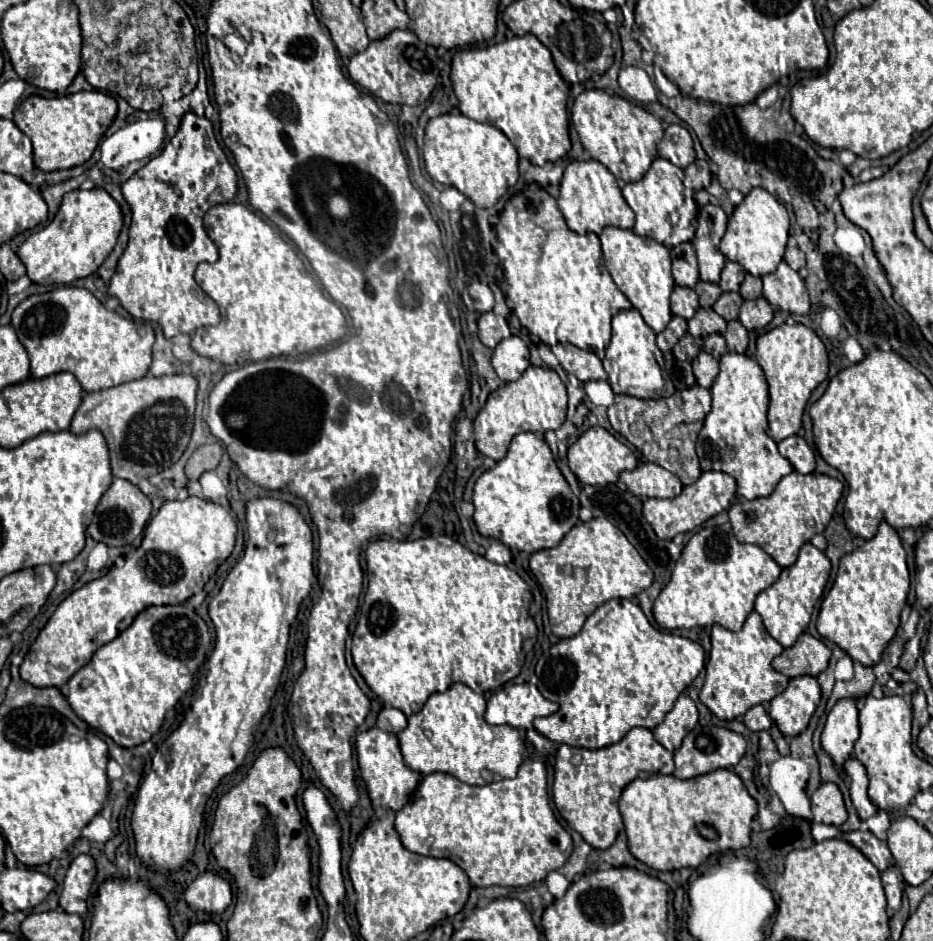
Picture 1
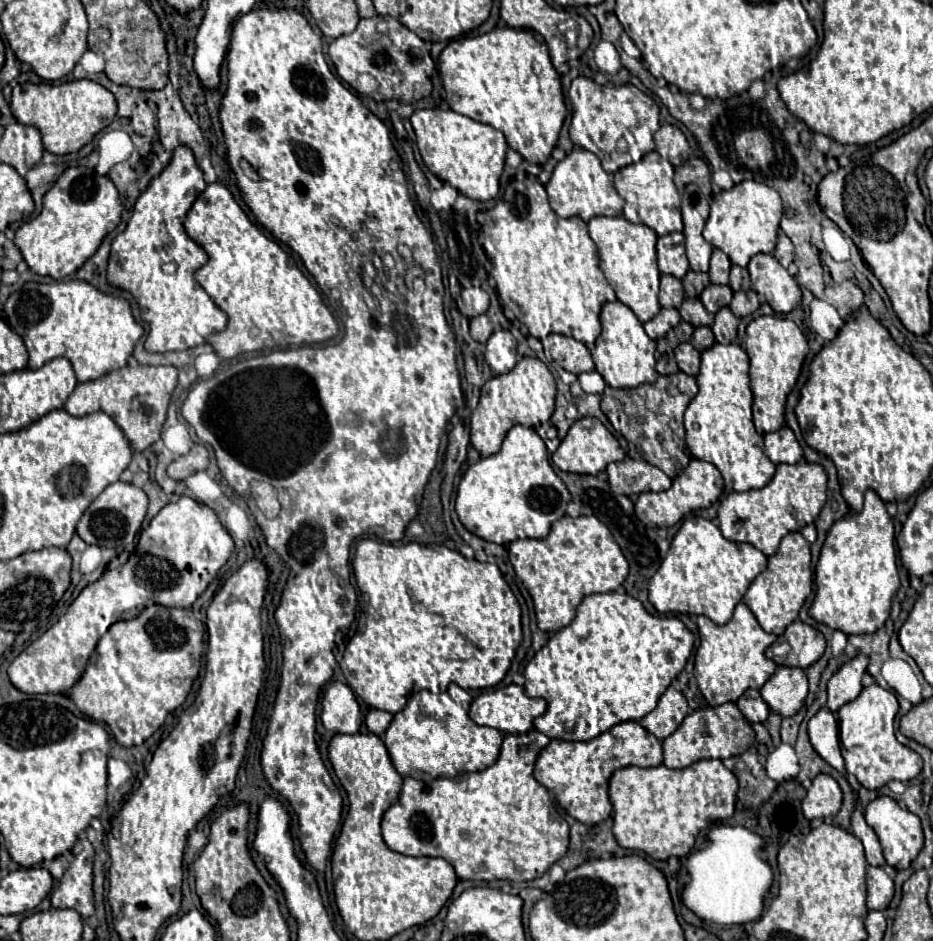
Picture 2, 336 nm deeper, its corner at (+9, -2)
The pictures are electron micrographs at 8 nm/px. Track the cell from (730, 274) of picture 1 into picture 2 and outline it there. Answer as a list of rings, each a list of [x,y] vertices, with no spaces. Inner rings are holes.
[[[713,249],[711,265],[709,265],[709,277],[711,277],[711,283],[727,285],[727,283],[729,283],[729,269],[731,269],[729,257],[727,257],[721,249]]]

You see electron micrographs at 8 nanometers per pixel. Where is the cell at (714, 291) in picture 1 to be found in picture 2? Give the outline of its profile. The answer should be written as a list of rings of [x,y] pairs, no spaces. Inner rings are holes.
[[[687,271],[687,275],[681,279],[685,287],[685,295],[689,299],[695,299],[701,295],[701,291],[711,283],[707,273],[697,273],[697,271]]]

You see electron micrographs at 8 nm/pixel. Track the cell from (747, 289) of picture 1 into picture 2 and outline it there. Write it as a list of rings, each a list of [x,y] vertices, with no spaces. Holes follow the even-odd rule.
[[[731,267],[731,279],[729,279],[729,287],[733,291],[741,291],[741,289],[749,289],[749,273],[745,267]]]

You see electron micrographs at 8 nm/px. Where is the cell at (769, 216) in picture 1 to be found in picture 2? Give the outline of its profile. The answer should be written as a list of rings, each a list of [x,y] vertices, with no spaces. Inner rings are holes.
[[[741,181],[733,185],[729,191],[719,191],[713,195],[711,213],[705,223],[703,237],[713,247],[721,249],[733,265],[747,267],[753,255],[771,253],[775,249],[781,215],[783,205],[775,189],[757,181]]]

